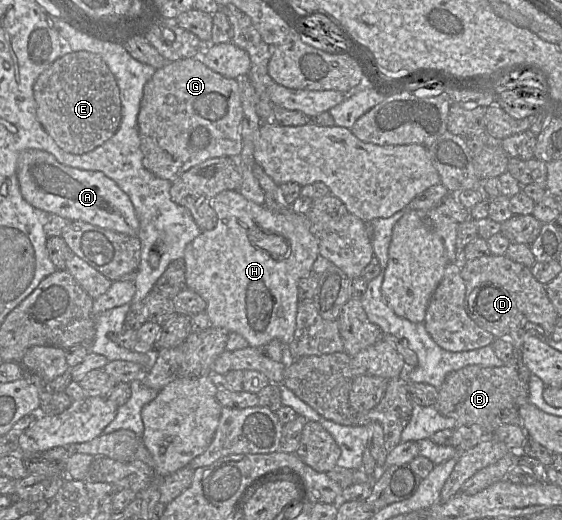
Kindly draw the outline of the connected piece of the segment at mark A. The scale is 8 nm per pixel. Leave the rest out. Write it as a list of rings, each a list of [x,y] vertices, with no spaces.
[[[27,149],[19,155],[17,177],[21,195],[35,208],[70,221],[83,221],[126,235],[138,235],[140,224],[130,198],[100,171],[66,166],[46,151]]]

